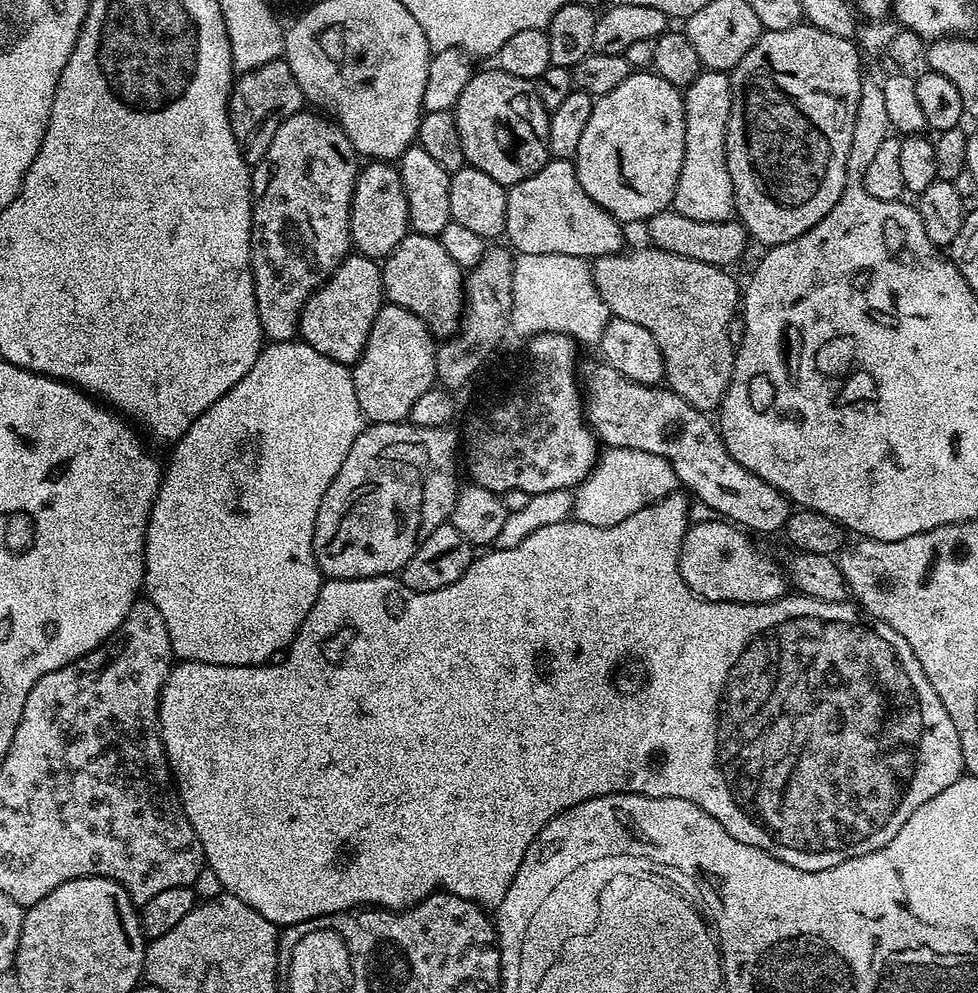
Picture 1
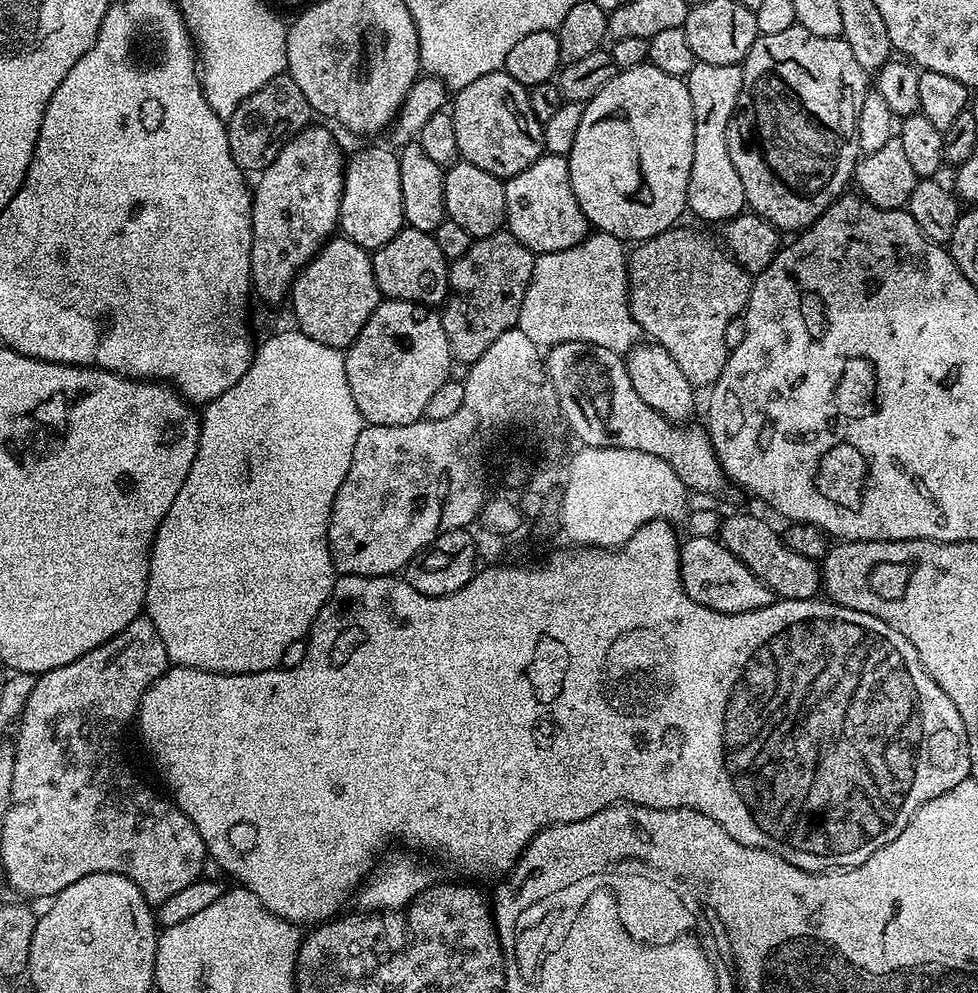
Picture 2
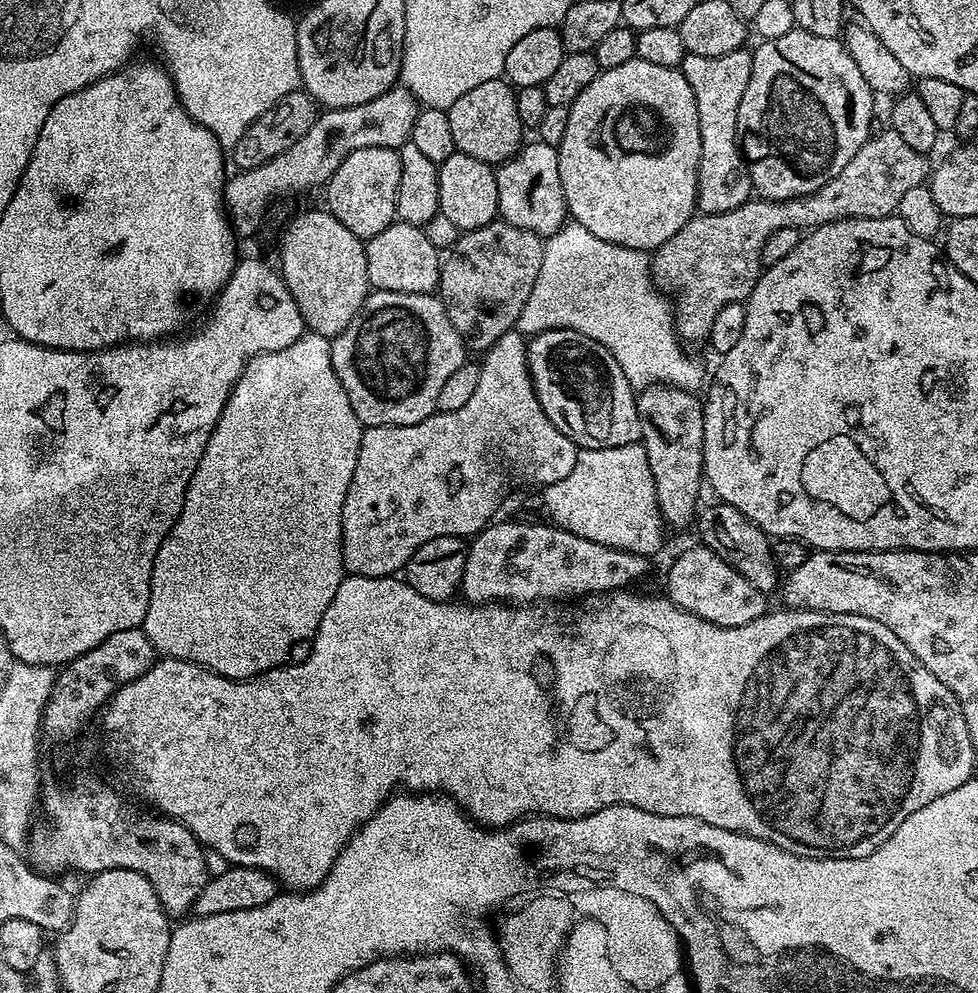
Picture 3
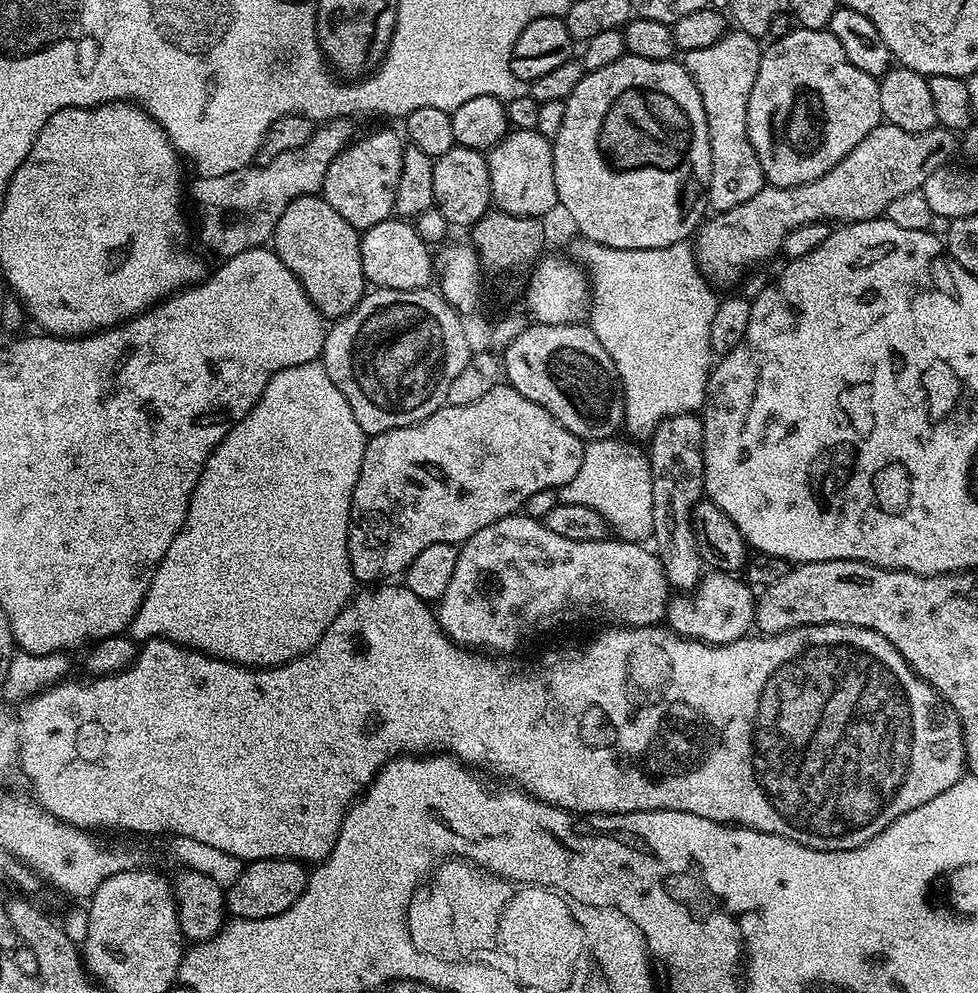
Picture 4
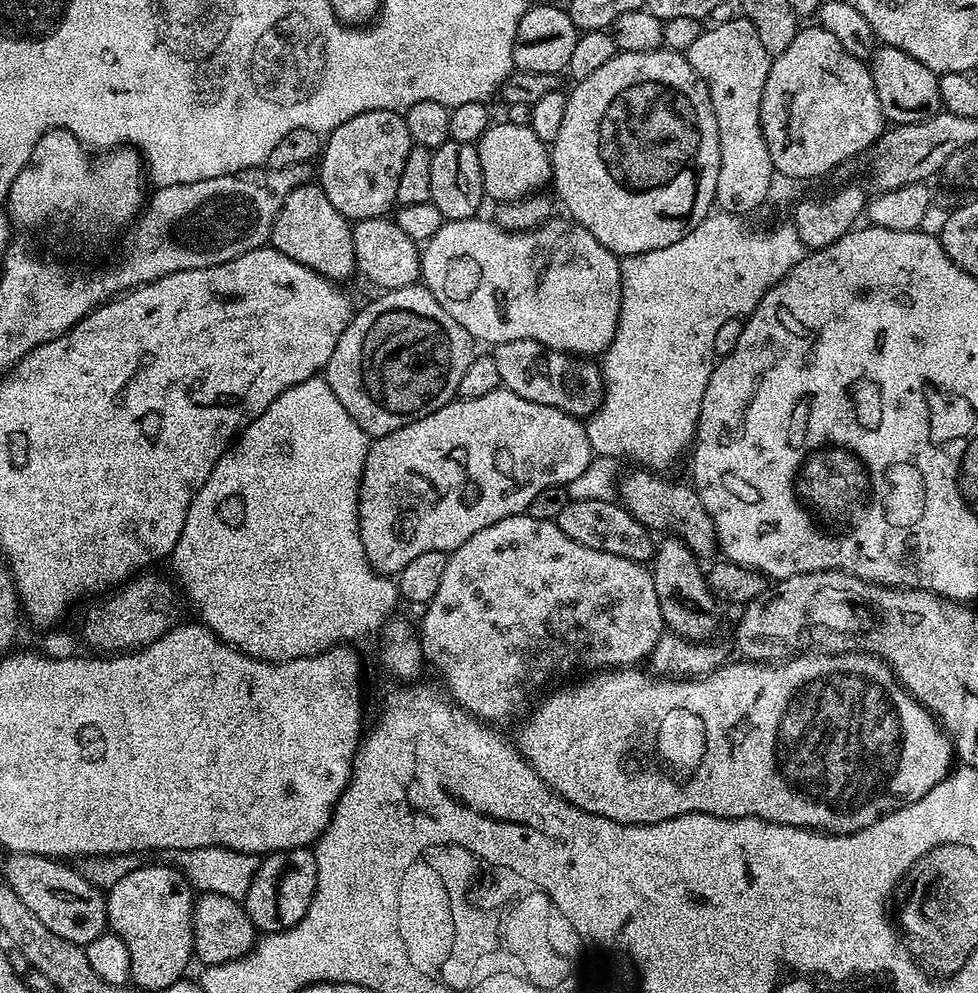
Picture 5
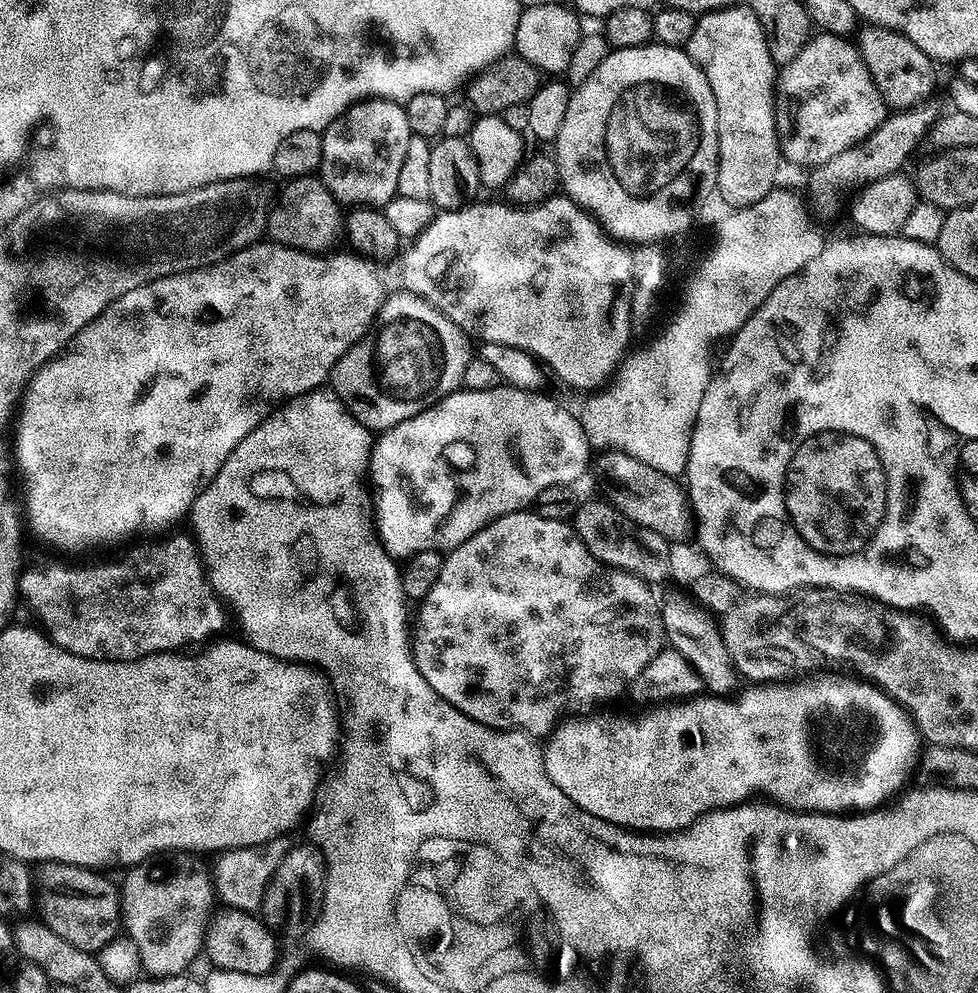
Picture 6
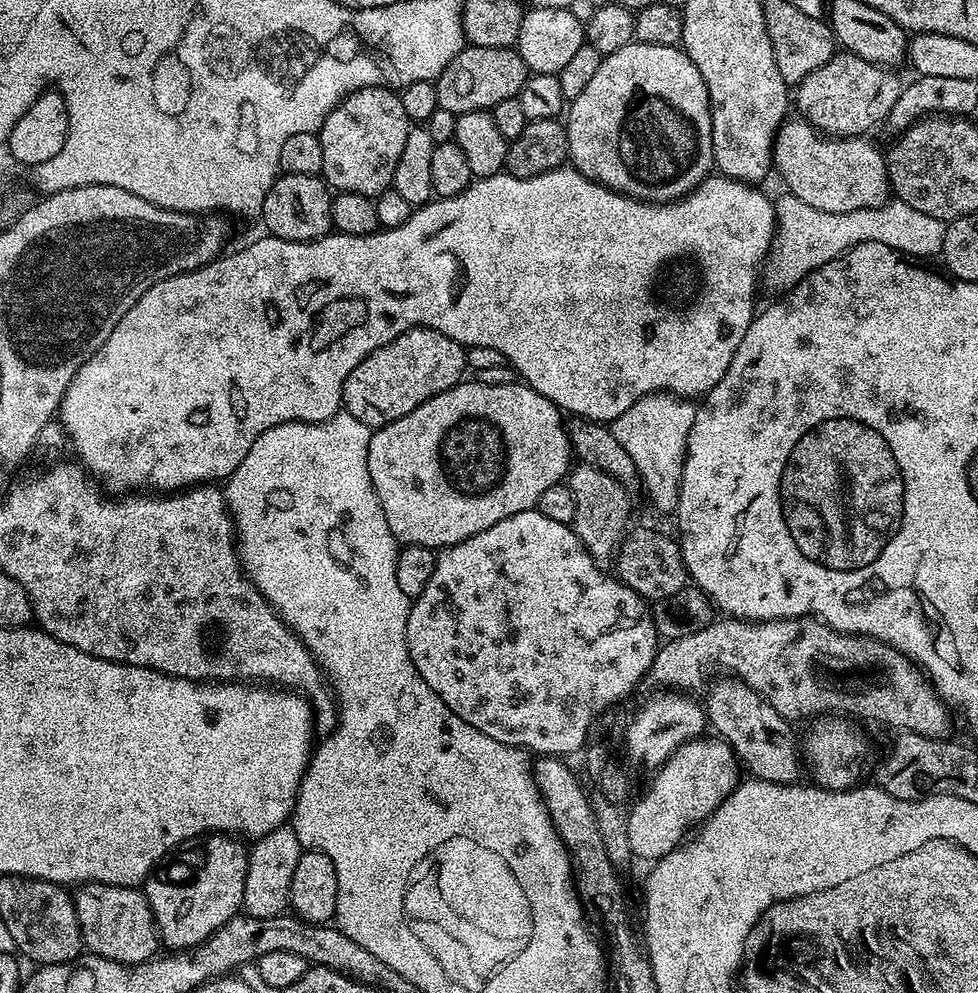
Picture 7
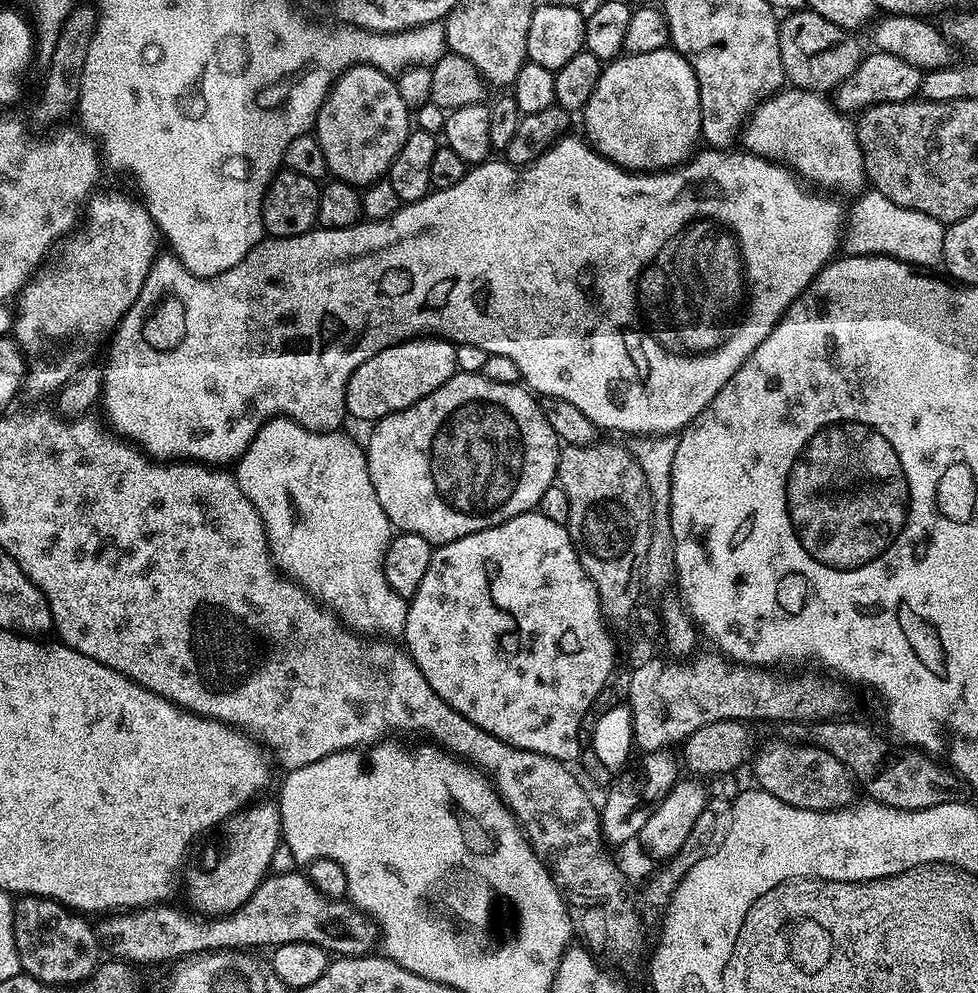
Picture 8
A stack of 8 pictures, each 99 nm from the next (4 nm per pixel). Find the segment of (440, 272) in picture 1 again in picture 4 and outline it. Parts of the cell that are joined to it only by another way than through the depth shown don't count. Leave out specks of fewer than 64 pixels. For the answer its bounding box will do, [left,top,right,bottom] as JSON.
[360,218,433,290]

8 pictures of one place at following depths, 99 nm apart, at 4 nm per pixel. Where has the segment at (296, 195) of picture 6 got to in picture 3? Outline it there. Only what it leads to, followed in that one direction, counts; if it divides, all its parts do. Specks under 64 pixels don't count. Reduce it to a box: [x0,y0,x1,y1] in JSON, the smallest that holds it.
[278,212,370,338]

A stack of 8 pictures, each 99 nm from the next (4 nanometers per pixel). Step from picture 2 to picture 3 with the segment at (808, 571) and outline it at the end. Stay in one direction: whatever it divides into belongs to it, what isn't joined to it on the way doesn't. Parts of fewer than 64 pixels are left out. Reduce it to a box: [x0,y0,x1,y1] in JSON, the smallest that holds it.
[694,502,782,594]

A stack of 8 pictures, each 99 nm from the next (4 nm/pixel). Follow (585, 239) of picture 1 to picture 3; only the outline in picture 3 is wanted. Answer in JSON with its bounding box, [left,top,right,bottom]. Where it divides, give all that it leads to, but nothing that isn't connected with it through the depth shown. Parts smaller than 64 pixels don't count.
[496,143,569,238]

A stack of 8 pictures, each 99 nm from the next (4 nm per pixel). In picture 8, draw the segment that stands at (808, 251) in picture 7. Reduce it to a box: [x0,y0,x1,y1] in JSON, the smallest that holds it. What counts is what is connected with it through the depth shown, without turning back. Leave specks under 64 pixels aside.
[842,190,945,265]

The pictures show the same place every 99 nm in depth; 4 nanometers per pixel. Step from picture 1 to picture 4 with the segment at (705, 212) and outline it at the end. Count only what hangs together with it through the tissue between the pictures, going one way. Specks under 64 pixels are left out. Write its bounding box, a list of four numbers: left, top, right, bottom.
[682,30,766,213]

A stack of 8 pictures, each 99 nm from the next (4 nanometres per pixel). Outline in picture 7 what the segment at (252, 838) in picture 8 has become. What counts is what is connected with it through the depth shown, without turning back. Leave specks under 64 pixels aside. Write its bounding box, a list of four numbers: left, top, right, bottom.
[142,834,249,949]

